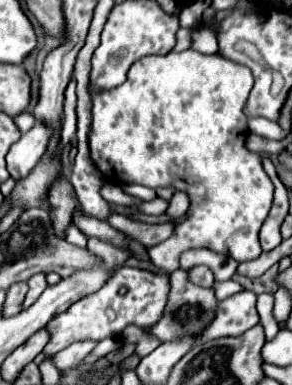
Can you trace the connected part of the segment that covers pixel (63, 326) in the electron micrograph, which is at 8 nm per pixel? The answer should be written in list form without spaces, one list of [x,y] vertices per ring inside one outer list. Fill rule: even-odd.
[[[123,267],[123,269],[115,271],[115,275],[103,285],[103,289],[99,289],[95,295],[85,297],[83,301],[77,301],[65,313],[61,313],[59,317],[49,321],[47,329],[51,333],[51,341],[45,345],[43,353],[47,357],[51,357],[77,341],[95,341],[97,343],[107,337],[121,341],[127,325],[151,329],[163,317],[167,299],[169,299],[169,289],[171,289],[171,285],[169,285],[167,275],[153,275],[149,271],[141,271],[141,269],[133,269],[133,267]],[[123,285],[127,285],[127,289],[129,289],[127,295],[117,295],[119,287],[123,287]]]

